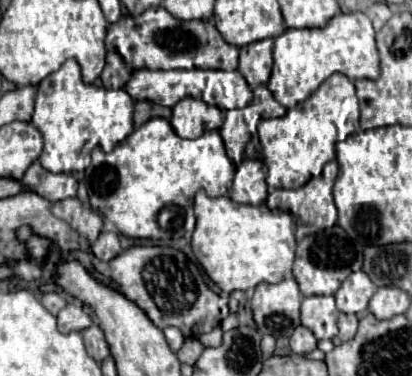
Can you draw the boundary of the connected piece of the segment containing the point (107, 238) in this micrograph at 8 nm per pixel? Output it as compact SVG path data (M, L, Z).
M103 231L103 233L99 235L99 239L93 243L91 251L93 251L95 257L101 259L101 261L109 261L109 259L113 259L115 255L121 253L119 235L117 235L117 233L107 233L107 231Z

